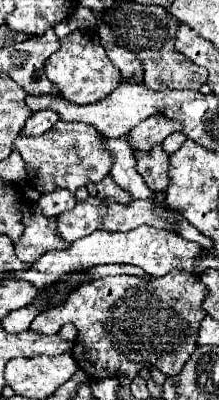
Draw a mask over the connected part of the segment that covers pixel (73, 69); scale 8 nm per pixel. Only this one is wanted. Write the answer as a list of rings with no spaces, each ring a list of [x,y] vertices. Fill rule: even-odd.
[[[74,30],[64,36],[60,40],[60,50],[46,62],[46,76],[60,88],[62,98],[72,104],[100,102],[122,82],[120,70],[108,60],[96,30]]]

